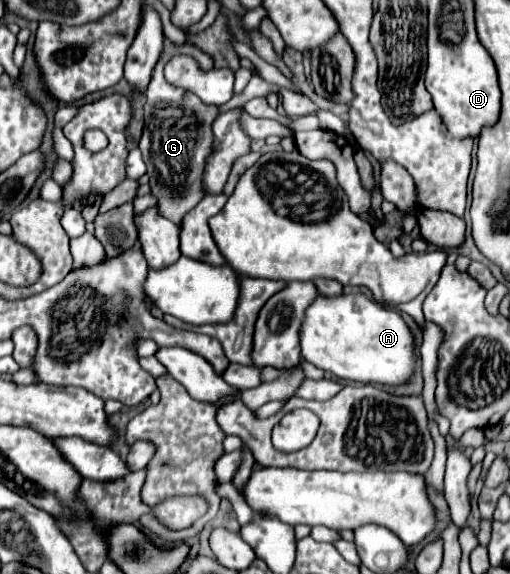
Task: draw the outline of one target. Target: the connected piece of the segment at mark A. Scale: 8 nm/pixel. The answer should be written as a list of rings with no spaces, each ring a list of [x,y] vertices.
[[[343,293],[335,299],[317,295],[301,327],[303,359],[333,373],[341,381],[405,385],[417,367],[415,335],[395,309],[385,309],[363,293]]]

